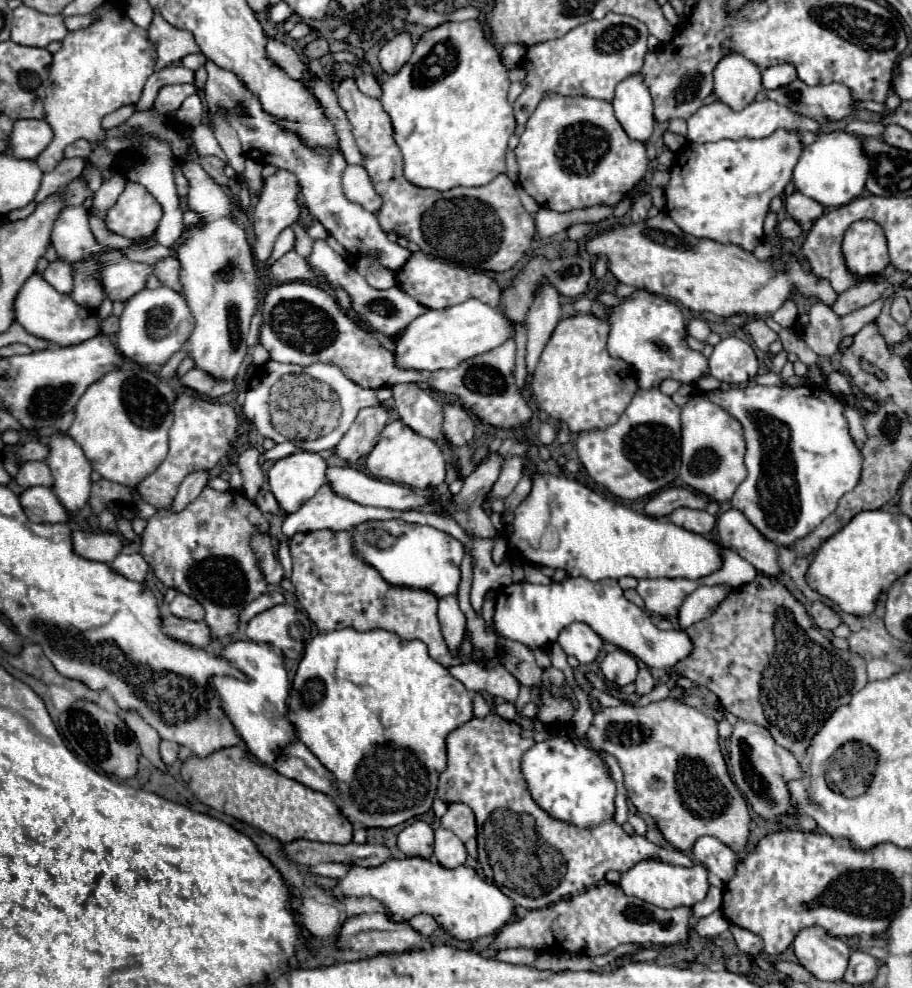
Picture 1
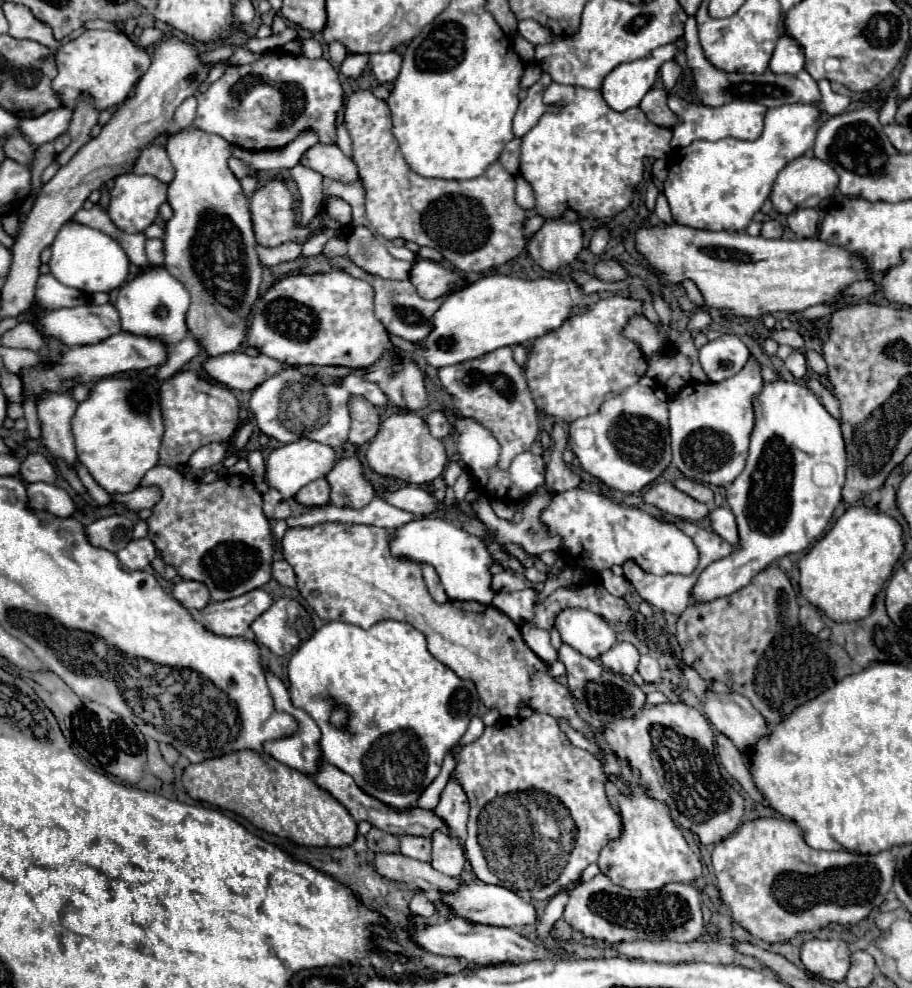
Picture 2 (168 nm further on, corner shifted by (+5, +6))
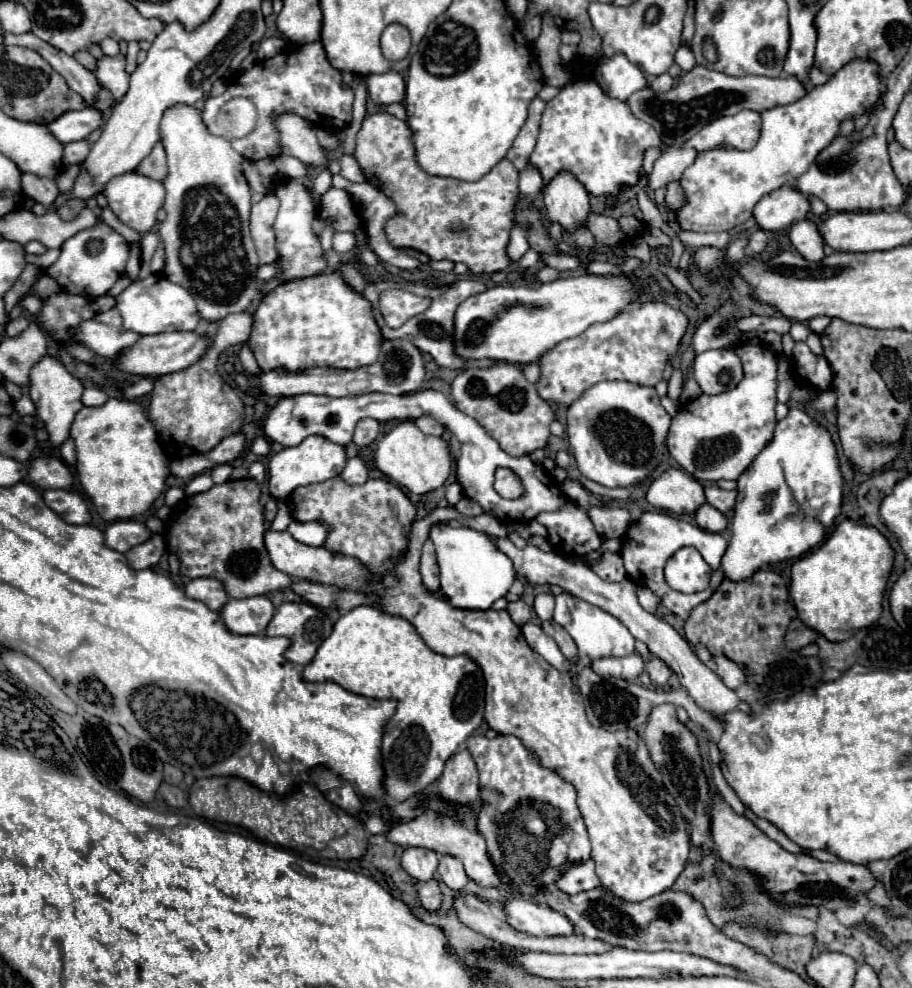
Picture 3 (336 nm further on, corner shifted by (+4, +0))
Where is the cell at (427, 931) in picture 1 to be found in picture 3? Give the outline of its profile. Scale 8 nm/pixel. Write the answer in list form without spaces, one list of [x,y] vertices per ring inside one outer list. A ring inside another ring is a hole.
[[[429,880],[429,882],[423,882],[419,884],[419,900],[421,900],[421,906],[429,912],[435,912],[439,906],[441,906],[441,890],[437,886],[435,880]]]

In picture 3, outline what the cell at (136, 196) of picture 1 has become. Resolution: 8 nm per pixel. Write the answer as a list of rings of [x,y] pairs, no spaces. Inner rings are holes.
[[[137,172],[113,178],[103,194],[117,218],[139,234],[153,228],[157,222],[157,210],[165,200],[163,184]]]

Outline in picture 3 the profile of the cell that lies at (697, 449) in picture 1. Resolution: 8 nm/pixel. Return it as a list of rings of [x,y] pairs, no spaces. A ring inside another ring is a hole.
[[[739,344],[735,348],[743,360],[743,380],[721,394],[701,394],[687,402],[671,422],[667,448],[673,460],[699,482],[737,480],[739,474],[767,446],[775,428],[775,374],[777,356],[761,344]]]

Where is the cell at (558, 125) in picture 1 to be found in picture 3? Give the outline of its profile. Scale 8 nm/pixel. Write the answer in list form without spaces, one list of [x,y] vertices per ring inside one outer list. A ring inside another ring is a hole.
[[[575,80],[563,86],[559,94],[545,104],[537,144],[529,158],[529,168],[541,174],[543,188],[559,172],[571,172],[591,196],[617,196],[623,186],[637,184],[637,180],[641,178],[643,154],[647,148],[667,150],[669,144],[661,140],[659,132],[651,124],[635,118],[625,102],[615,102],[615,98],[607,98],[607,94],[603,94],[603,90],[595,82]]]

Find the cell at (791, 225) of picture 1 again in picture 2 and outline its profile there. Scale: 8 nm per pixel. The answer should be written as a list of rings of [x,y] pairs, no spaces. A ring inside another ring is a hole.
[[[768,220],[762,224],[762,238],[780,238],[782,236],[782,226],[776,220]]]

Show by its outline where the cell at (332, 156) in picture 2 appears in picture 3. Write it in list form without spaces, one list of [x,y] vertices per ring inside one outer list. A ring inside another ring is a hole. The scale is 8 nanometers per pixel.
[[[281,114],[277,118],[277,130],[281,134],[281,150],[305,166],[327,168],[331,174],[339,174],[339,160],[325,156],[315,136],[315,126],[295,114]]]

